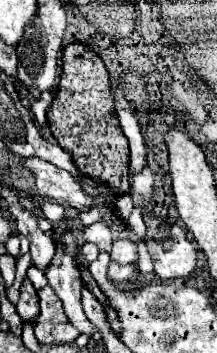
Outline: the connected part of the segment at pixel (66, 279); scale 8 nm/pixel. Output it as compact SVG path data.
M64 235L56 247L56 255L46 271L48 285L56 291L58 299L64 305L64 313L68 321L84 335L92 337L94 329L88 317L84 317L82 301L80 301L80 271L76 263L76 241L72 235Z

